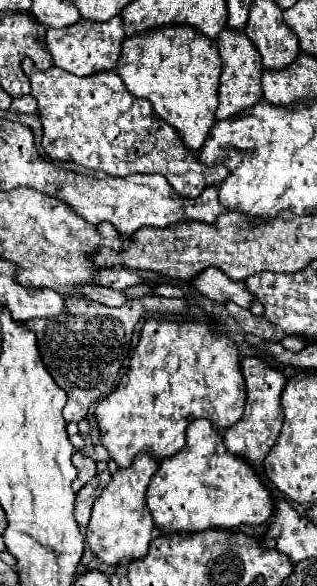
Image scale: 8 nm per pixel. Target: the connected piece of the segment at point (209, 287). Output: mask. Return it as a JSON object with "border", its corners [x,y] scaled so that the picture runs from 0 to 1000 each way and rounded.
{"border":[[[659,456],[659,462],[640,462],[603,483],[640,503],[653,503],[659,510],[691,514],[691,517],[741,517],[754,524],[785,527],[804,514],[792,497],[779,497],[773,483],[748,483],[735,476],[716,476],[716,469],[703,469],[703,462],[691,462],[685,456]]]}

